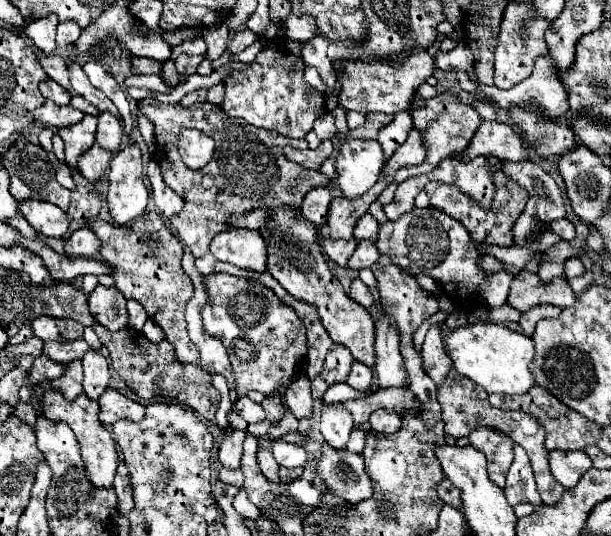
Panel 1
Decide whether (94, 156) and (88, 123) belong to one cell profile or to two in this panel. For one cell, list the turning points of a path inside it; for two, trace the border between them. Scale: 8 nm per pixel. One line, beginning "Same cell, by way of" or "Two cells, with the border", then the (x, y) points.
Two cells, with the border (78, 170), (76, 162), (78, 161), (80, 154), (85, 153), (85, 151), (87, 151), (89, 147), (92, 147), (93, 143), (96, 142)

